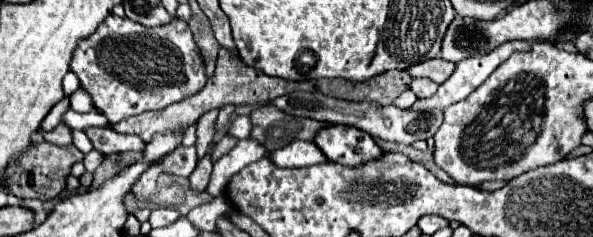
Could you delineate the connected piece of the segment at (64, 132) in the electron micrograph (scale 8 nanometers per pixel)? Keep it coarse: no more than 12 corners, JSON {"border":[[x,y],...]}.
{"border":[[58,124],[52,132],[38,128],[46,142],[72,144],[70,128]]}

